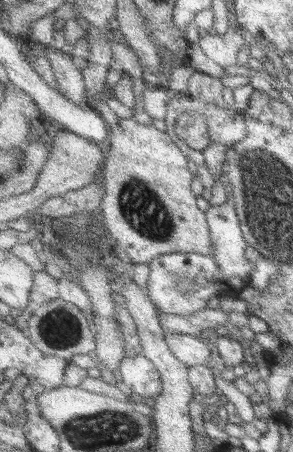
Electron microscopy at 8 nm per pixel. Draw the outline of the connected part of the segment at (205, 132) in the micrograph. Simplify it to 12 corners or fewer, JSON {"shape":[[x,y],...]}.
{"shape":[[184,114],[176,126],[183,145],[212,144],[205,115]]}

